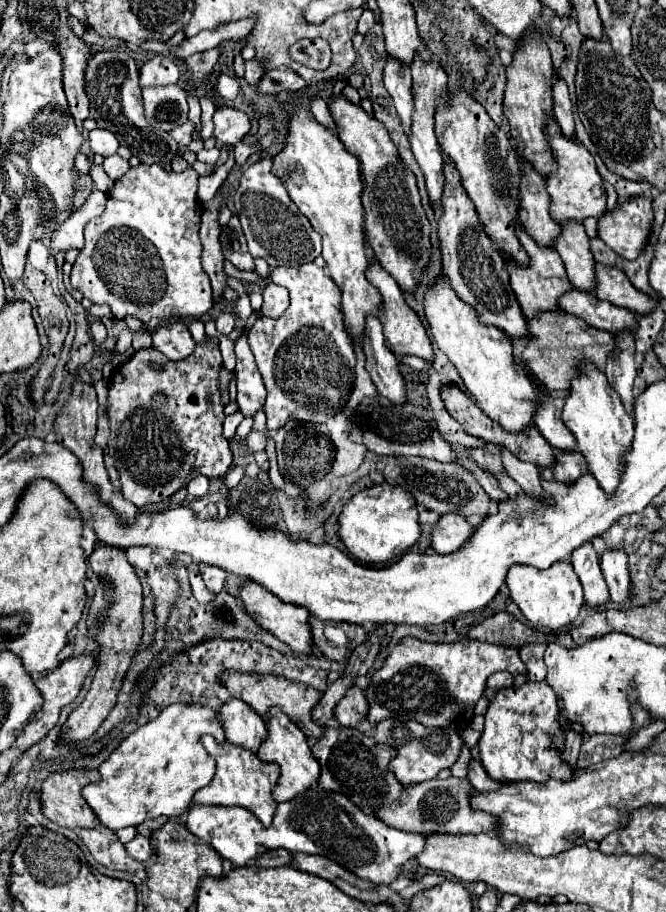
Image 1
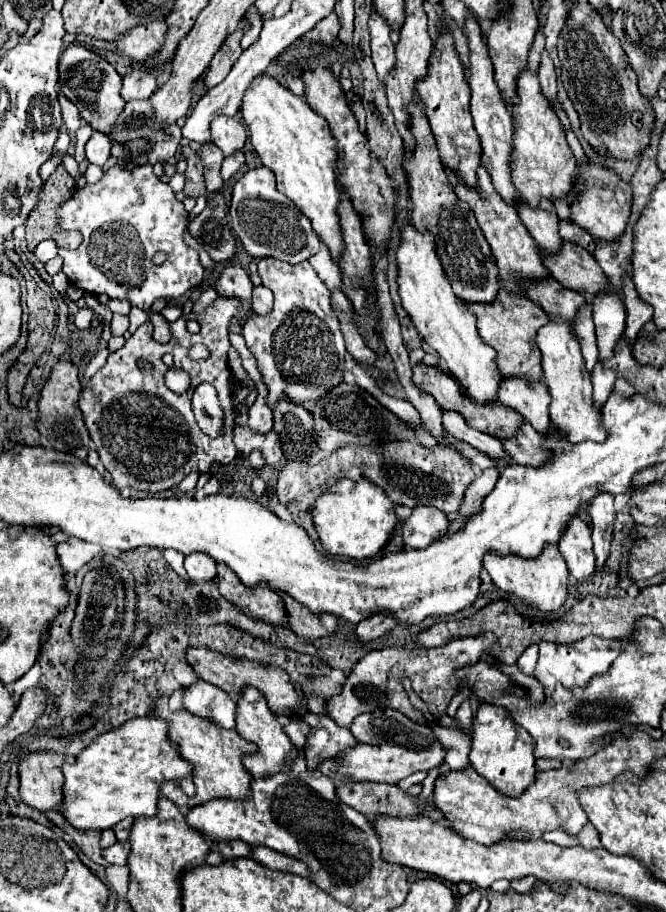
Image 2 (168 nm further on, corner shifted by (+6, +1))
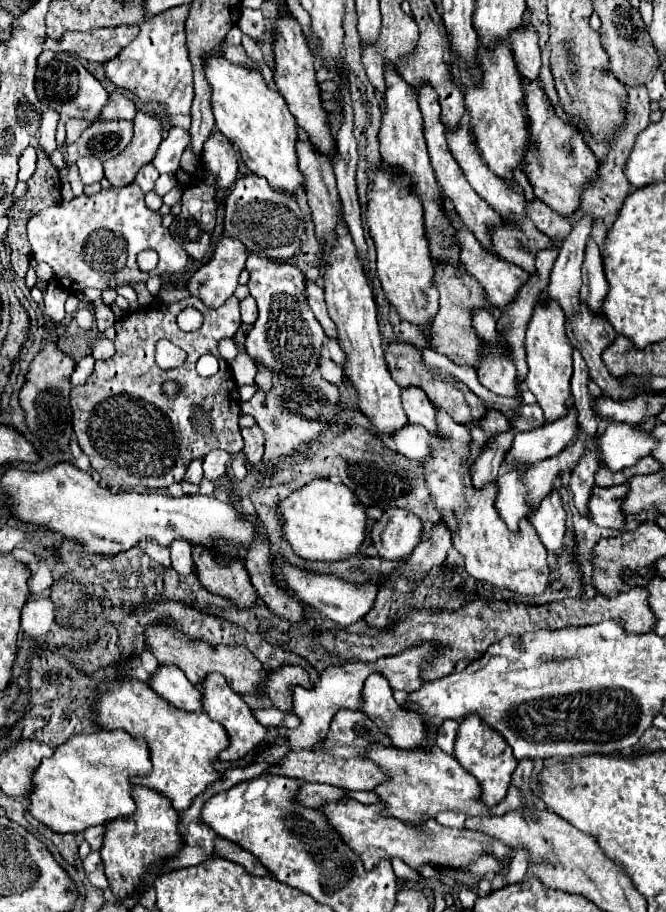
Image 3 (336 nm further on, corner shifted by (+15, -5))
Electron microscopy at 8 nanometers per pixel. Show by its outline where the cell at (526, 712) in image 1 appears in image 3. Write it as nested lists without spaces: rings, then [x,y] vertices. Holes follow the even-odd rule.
[[[468,716],[464,722],[460,722],[460,732],[456,738],[454,756],[478,780],[478,784],[482,788],[480,800],[488,808],[492,808],[504,800],[504,796],[510,788],[512,772],[516,770],[518,762],[512,754],[512,748],[504,742],[504,738],[500,738],[500,734],[496,734],[496,730],[488,730],[488,726],[484,726],[484,722],[480,722],[476,716]]]

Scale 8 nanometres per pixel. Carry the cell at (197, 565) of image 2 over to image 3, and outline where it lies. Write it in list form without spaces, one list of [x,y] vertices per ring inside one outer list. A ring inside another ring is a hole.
[[[174,540],[170,544],[170,560],[172,568],[180,574],[192,574],[194,562],[192,562],[192,546],[188,540]]]

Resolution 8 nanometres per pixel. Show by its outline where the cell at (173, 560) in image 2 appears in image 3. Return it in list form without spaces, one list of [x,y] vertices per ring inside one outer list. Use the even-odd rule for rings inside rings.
[[[148,540],[146,542],[146,554],[152,560],[156,560],[158,564],[162,564],[162,566],[170,566],[170,562],[168,562],[168,548],[166,546],[160,546],[154,540]]]

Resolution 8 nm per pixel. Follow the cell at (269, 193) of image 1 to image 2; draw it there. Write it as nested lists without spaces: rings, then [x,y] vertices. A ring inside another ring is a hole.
[[[265,166],[247,170],[237,180],[231,194],[229,214],[233,232],[239,236],[243,248],[253,258],[277,258],[289,264],[297,264],[319,252],[321,244],[311,228],[311,222],[287,196],[275,188],[275,176]]]

